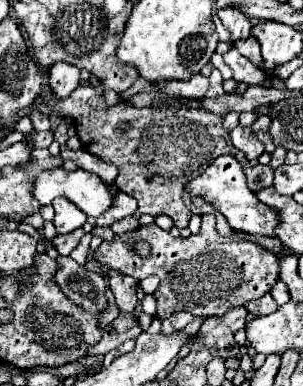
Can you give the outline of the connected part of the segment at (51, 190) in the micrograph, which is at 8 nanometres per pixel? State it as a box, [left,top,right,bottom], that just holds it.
[32,169,112,217]

